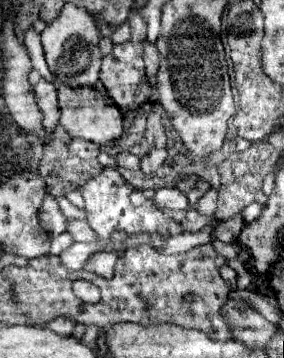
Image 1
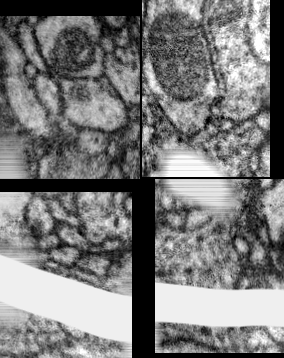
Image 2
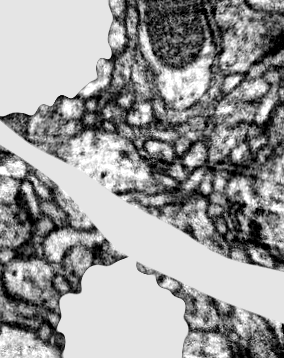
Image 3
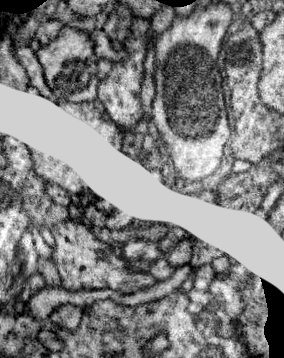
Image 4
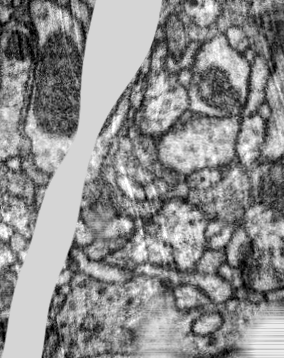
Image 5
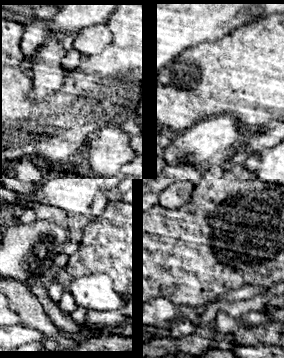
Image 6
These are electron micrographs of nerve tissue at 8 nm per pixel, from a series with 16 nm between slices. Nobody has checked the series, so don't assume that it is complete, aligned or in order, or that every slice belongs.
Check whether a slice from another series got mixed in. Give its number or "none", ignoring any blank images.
6

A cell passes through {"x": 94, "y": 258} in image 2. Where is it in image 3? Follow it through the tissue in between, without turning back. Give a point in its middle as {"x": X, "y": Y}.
{"x": 80, "y": 261}

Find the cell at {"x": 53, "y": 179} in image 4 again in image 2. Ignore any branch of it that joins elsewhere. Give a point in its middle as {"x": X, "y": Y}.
{"x": 92, "y": 102}

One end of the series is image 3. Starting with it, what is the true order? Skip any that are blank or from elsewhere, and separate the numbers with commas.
3, 4, 5, 1, 2

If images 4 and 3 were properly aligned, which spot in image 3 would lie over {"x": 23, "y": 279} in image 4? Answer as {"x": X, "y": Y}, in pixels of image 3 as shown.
{"x": 31, "y": 224}

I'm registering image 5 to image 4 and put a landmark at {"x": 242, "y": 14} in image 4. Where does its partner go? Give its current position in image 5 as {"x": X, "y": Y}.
{"x": 19, "y": 6}

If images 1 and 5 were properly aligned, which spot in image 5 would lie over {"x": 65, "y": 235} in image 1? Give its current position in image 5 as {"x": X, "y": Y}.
{"x": 226, "y": 267}

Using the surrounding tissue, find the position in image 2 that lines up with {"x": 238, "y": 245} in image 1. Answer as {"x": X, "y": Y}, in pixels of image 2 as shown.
{"x": 252, "y": 213}

